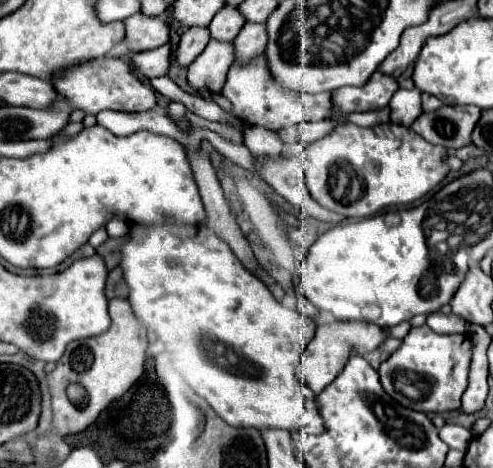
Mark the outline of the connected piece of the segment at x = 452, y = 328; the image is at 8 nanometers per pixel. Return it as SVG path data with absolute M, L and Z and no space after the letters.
M432 313L426 317L426 325L436 333L460 333L460 331L466 331L468 327L468 323L454 313L448 313L448 315Z

